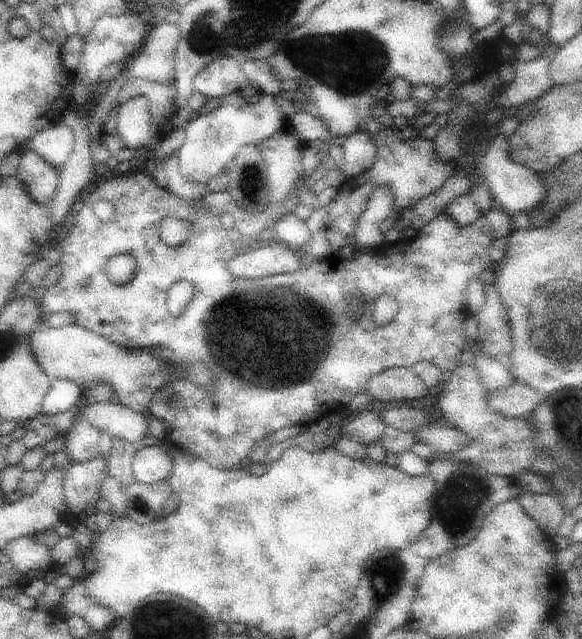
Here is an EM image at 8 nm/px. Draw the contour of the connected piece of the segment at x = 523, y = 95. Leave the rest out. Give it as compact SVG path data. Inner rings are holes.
M543 54L533 62L517 60L513 82L495 98L497 108L507 108L507 106L517 108L531 100L539 100L543 94L547 94L555 86L547 68L551 60L553 58L549 54Z

